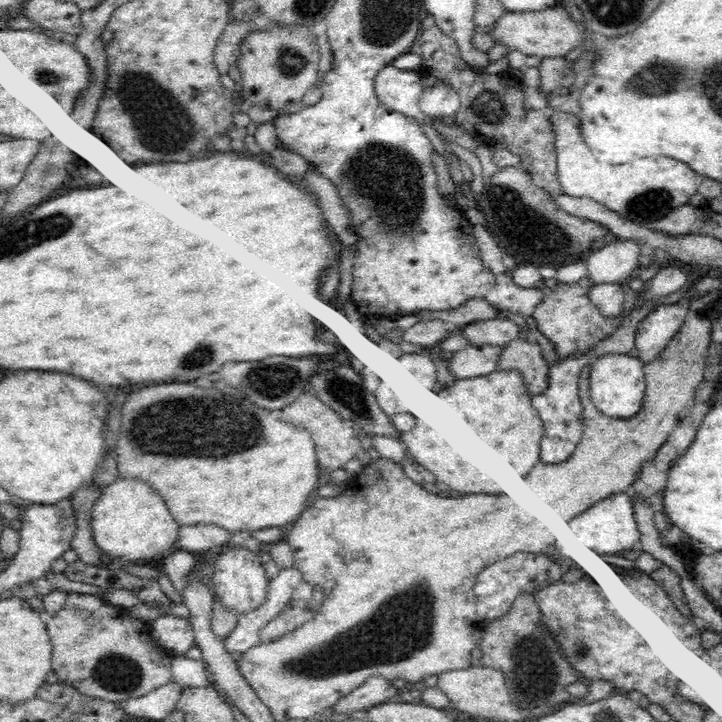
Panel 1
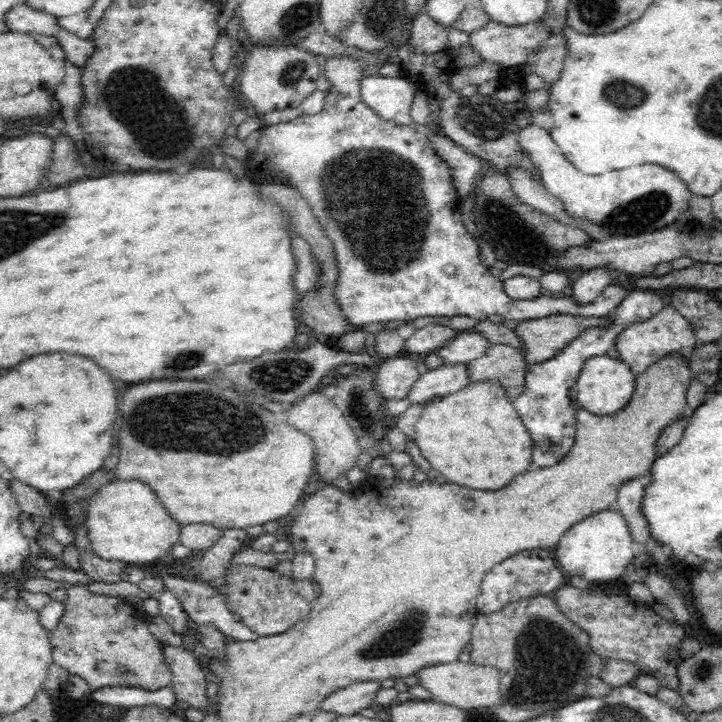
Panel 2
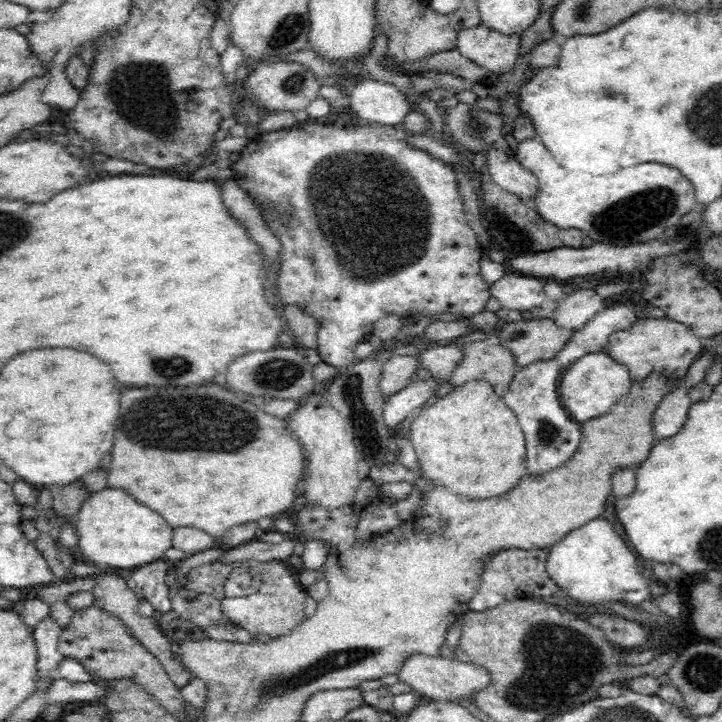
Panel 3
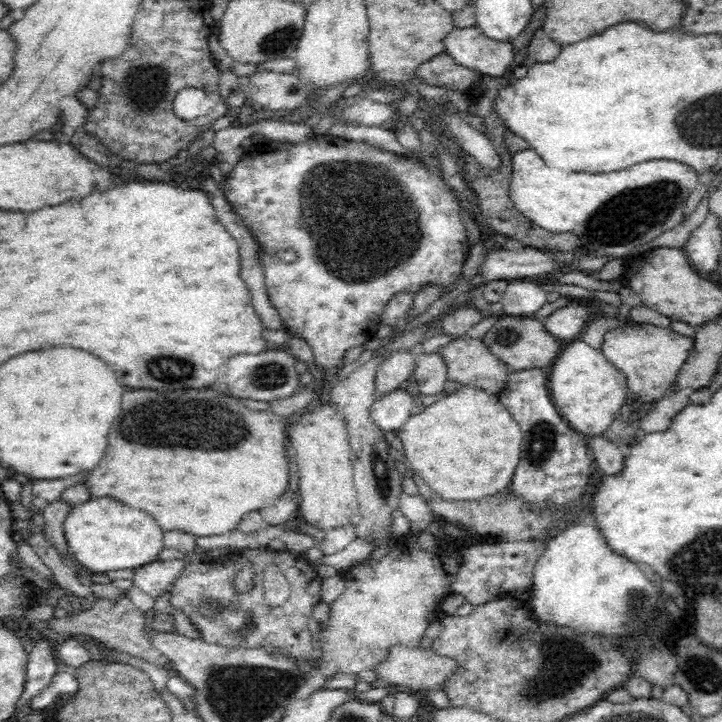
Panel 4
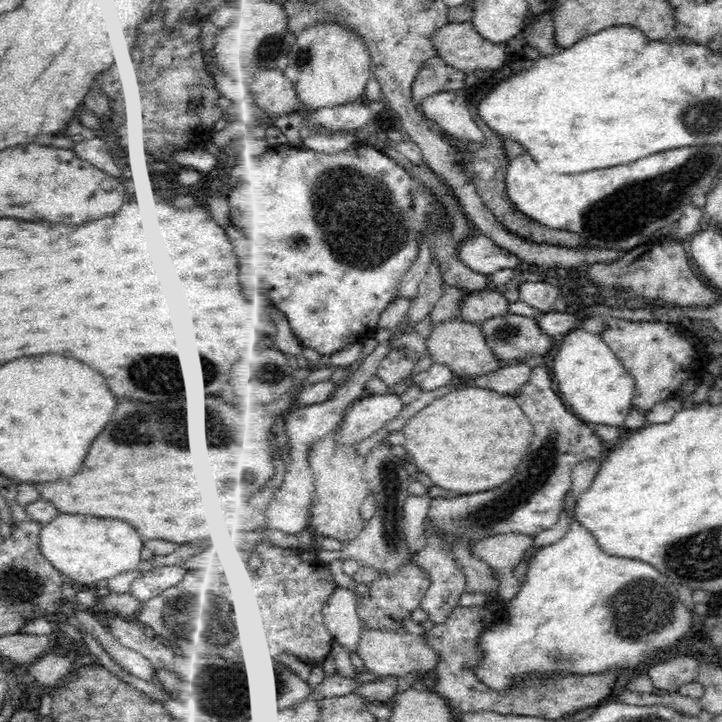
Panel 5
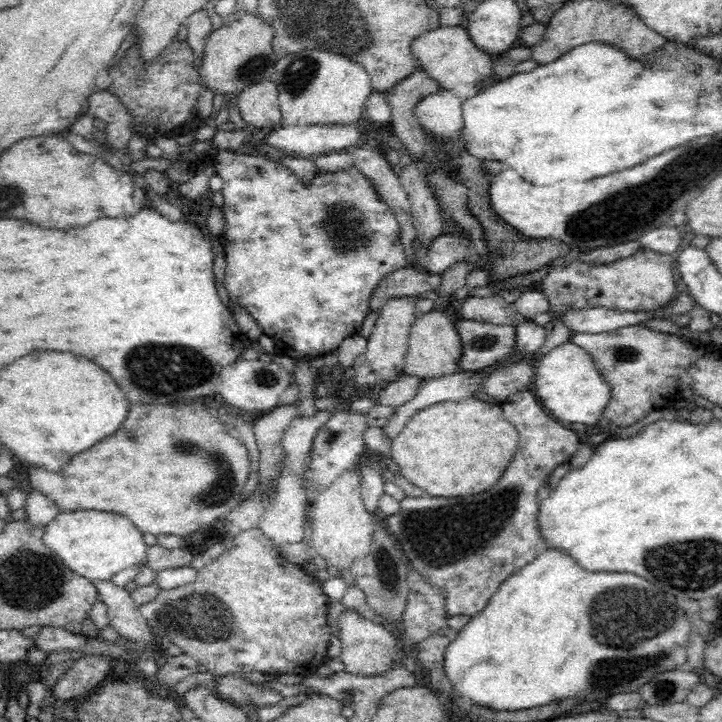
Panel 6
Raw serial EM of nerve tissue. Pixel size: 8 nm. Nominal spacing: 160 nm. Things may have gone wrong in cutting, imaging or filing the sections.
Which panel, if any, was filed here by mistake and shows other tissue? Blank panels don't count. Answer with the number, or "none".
none

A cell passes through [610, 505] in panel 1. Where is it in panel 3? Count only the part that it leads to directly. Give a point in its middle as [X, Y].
[593, 565]

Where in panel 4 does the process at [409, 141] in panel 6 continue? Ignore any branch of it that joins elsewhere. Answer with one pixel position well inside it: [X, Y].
[441, 71]

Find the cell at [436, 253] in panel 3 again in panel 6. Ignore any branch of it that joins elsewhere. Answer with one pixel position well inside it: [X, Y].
[304, 262]

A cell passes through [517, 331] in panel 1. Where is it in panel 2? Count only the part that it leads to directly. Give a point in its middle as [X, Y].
[465, 348]

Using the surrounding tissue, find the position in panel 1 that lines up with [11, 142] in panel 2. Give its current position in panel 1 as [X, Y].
[4, 150]

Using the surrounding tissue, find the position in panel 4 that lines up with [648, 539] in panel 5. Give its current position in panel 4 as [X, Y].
[636, 546]

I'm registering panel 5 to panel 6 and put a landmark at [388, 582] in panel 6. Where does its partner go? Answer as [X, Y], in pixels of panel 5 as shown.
[396, 576]

